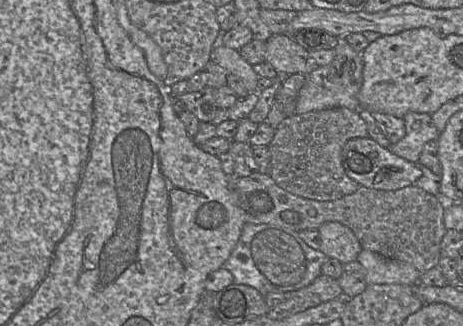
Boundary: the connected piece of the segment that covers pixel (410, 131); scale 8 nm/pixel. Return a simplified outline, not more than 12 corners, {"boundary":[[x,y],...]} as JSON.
{"boundary":[[408,112],[406,134],[389,150],[419,163],[424,145],[440,132],[430,114]]}

